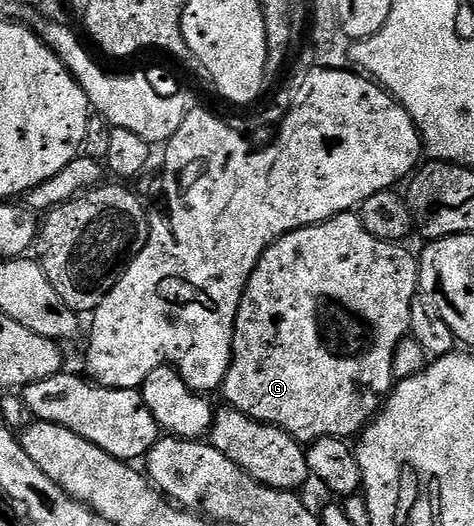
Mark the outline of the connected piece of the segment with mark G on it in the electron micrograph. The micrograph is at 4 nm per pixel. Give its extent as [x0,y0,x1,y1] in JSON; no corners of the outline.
[221,212,419,444]

